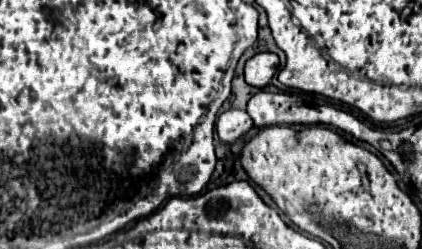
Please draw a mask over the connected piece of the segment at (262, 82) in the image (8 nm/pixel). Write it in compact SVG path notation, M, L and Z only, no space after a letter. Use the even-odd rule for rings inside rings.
M260 52L260 54L254 54L246 66L244 66L244 76L246 76L246 82L250 86L256 86L256 88L264 88L270 78L276 74L278 70L278 56L274 52Z

